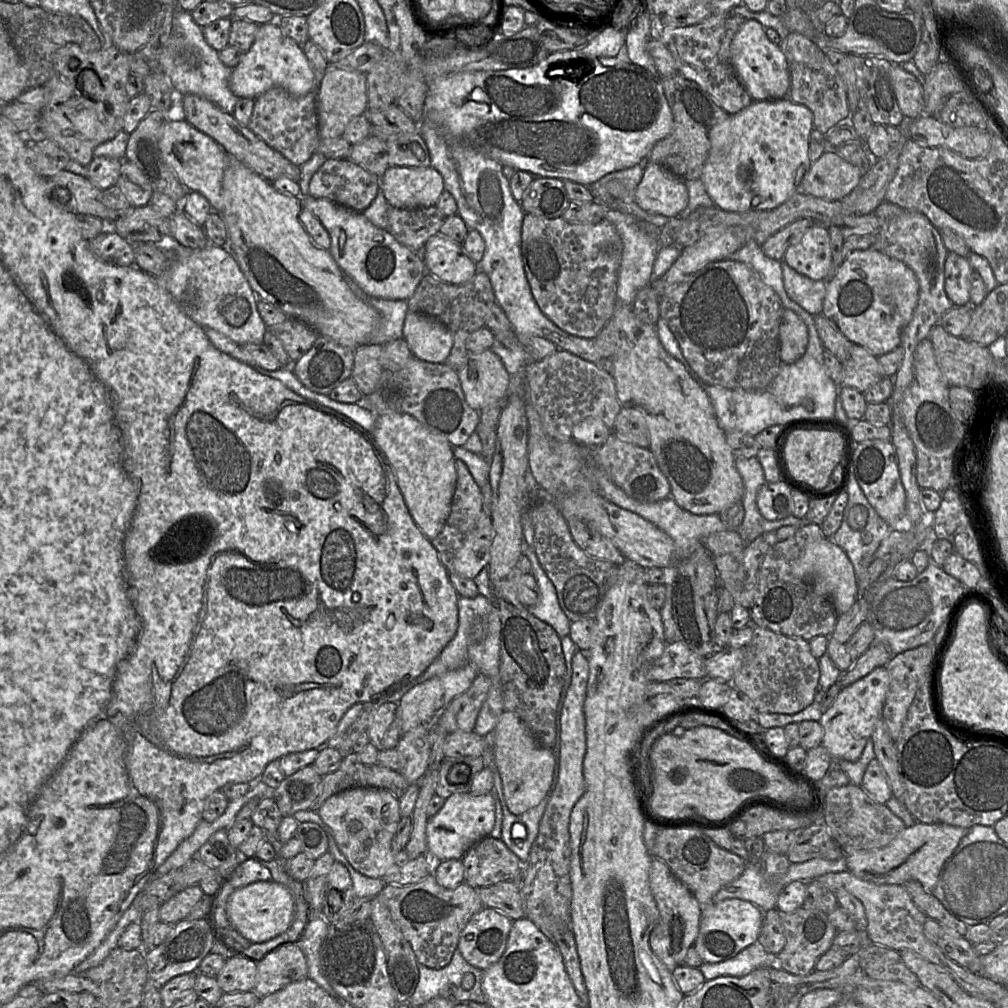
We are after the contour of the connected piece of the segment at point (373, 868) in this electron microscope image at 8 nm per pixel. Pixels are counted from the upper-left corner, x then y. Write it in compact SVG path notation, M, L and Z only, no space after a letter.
M353 787L328 798L317 812L332 830L335 842L349 864L359 873L382 878L396 864L392 840L401 819L399 798L392 792Z

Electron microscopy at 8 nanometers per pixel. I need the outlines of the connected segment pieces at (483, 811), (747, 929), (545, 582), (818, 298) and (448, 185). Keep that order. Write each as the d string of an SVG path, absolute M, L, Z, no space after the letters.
M469 792L455 793L445 799L442 808L427 821L427 851L440 861L461 859L484 837L489 837L495 825L495 797L492 793L474 796Z
M724 899L702 907L698 935L693 948L703 963L716 963L736 956L758 941L764 911L752 902L742 899Z
M522 537L522 551L526 553L527 558L530 560L531 563L530 573L535 577L539 590L539 595L537 596L537 602L533 606L527 607L527 610L539 620L550 625L560 638L568 636L570 632L571 621L561 609L557 599L554 585L548 578L544 570L542 569L539 560L534 552L534 549L527 543L523 544L523 537Z
M782 262L784 288L788 296L813 316L822 313L826 281L813 280Z
M424 117L417 123L418 133L429 150L430 165L443 177L444 190L454 197L457 215L463 219L469 230L476 230L485 242L485 251L477 263L478 268L489 277L495 302L505 312L517 339L521 335L539 337L552 342L558 350L588 362L597 365L608 362L597 351L593 339L580 338L561 330L542 313L534 300L525 275L521 252L521 230L526 213L511 193L509 179L502 171L503 165L468 145L444 136Z

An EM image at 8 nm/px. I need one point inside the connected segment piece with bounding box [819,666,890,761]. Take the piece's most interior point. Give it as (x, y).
(848, 724)

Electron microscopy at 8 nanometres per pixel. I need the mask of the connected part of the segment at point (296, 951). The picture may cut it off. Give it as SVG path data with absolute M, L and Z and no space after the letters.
M286 944L270 952L257 964L254 991L259 997L278 992L308 975L306 956L298 944Z

